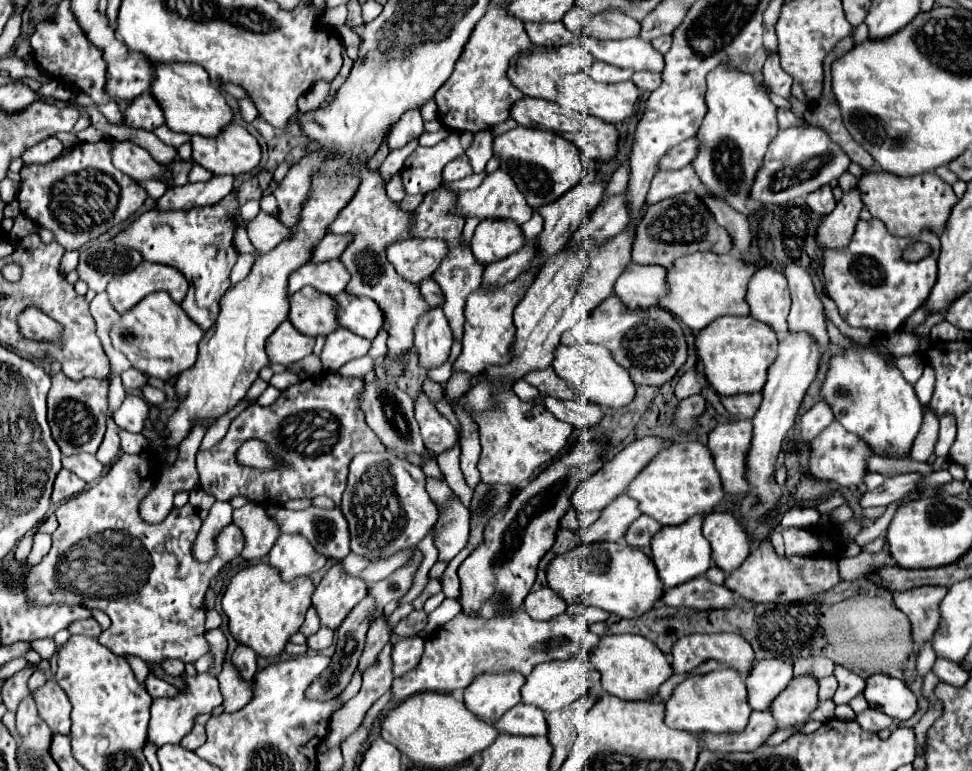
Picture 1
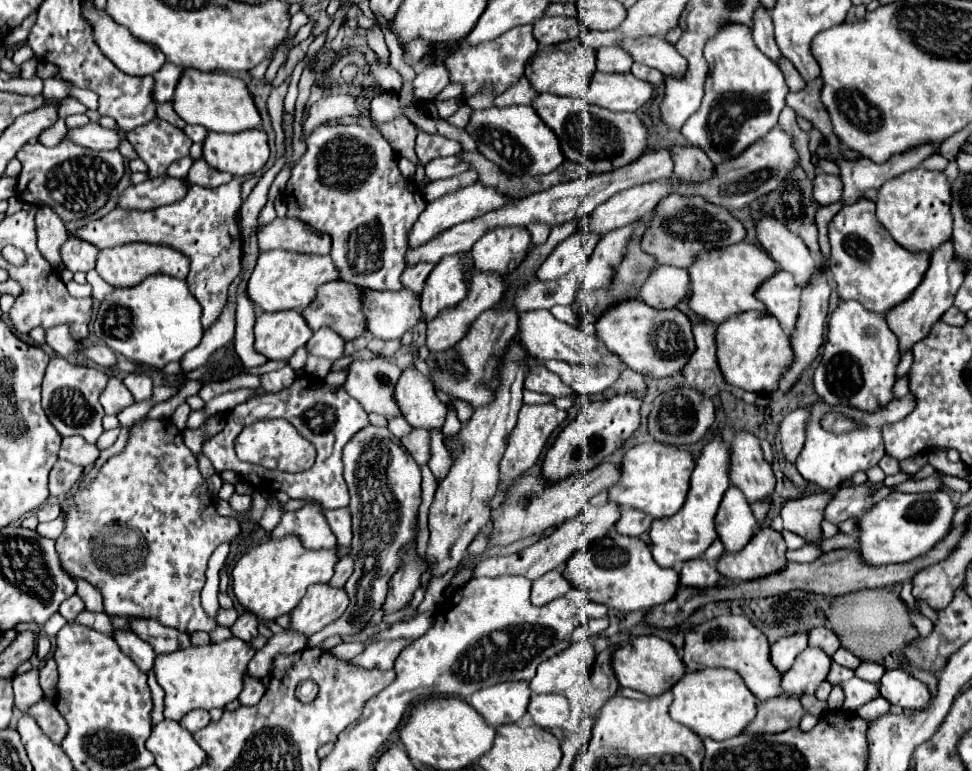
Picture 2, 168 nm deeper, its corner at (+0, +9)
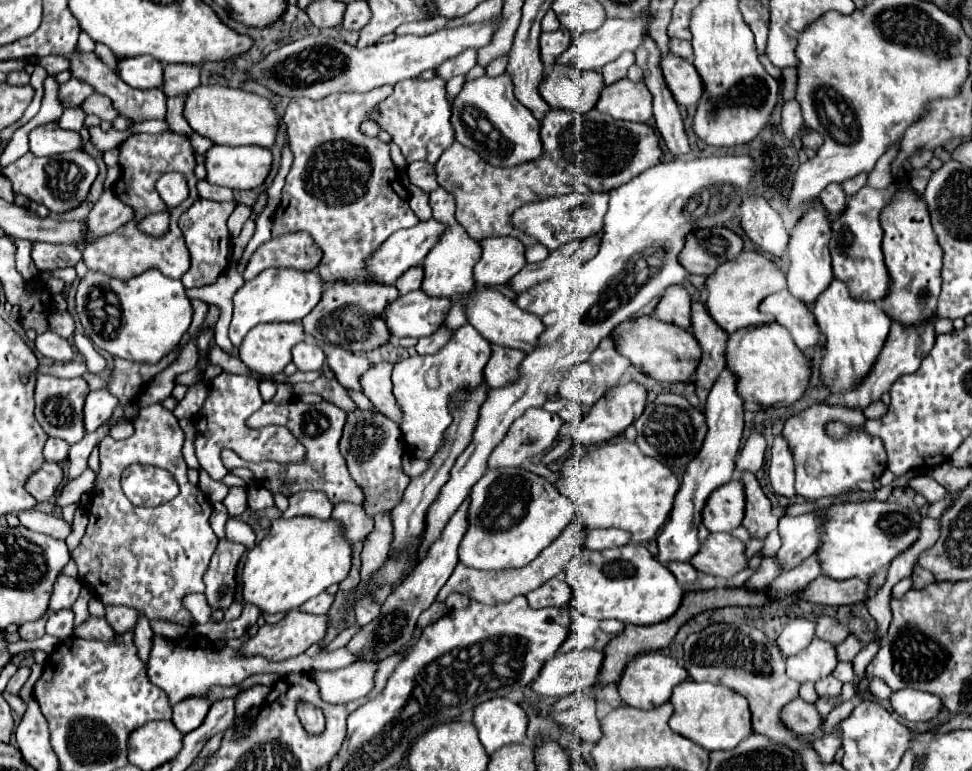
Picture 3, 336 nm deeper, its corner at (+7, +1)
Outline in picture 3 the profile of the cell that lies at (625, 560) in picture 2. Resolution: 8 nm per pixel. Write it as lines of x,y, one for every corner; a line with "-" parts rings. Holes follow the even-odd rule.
631,544
609,552
581,552
569,562
567,584
573,590
571,604
581,614
597,620
615,618
637,626
649,626
671,618
685,596
685,590
677,584
667,566
657,562
645,546
633,548

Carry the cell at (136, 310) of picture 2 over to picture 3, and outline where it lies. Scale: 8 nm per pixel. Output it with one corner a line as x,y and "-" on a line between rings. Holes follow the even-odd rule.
157,268
129,280
117,280
99,270
89,270
79,280
75,308
85,336
89,336
95,346
117,358
151,364
177,348
193,314
181,280
167,278

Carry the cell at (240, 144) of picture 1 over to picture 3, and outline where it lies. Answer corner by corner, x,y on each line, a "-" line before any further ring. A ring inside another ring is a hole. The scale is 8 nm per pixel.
213,146
207,154
207,182
231,190
255,190
271,172
271,152
265,148

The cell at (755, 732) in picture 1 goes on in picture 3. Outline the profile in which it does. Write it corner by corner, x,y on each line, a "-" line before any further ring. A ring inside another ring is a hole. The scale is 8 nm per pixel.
795,698
781,710
781,720
789,726
789,730
799,736
813,736
823,724
823,716
817,712
815,704
809,704
801,698

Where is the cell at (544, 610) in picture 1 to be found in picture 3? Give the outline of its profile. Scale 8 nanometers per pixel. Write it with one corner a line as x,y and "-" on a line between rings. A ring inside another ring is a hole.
551,578
543,586
539,586
537,590
529,592
525,598
529,600
531,608
545,608
545,606
561,608
571,600
571,588
563,580

